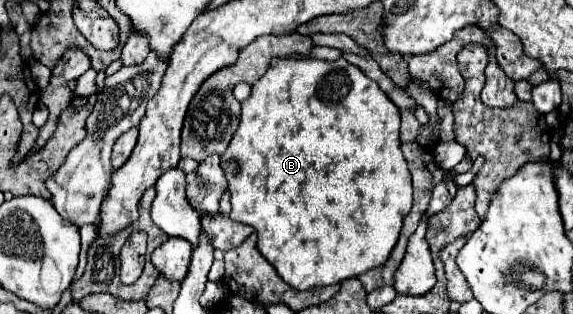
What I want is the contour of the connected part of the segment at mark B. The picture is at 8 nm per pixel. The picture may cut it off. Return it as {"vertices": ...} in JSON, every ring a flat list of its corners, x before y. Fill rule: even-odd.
{"vertices":[[342,57,336,61,318,61,318,59,274,59,270,61,268,71,252,85,250,97,242,101,242,115,240,115,240,127,236,129,228,149,220,155,222,157,222,169,228,179,228,191,232,201,232,213,230,219,238,223,246,223,254,227,258,235,258,251,264,255,264,259,278,271,278,275,294,289,312,289,312,287,324,287,342,283,344,279,358,277,382,263,386,263,390,251,394,249,402,219,412,209,412,185,410,185,410,171,406,165,406,159,400,151,400,113,398,107,388,99,388,95,378,87,376,81,366,77,358,67,346,63]]}

